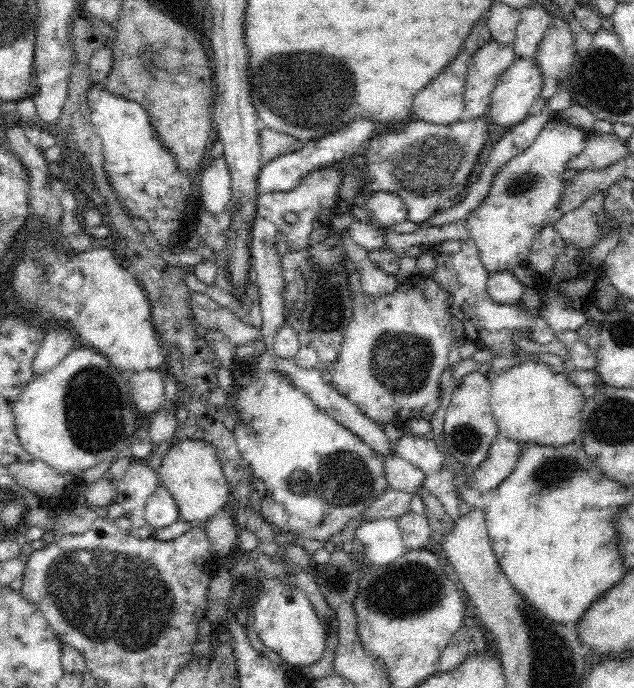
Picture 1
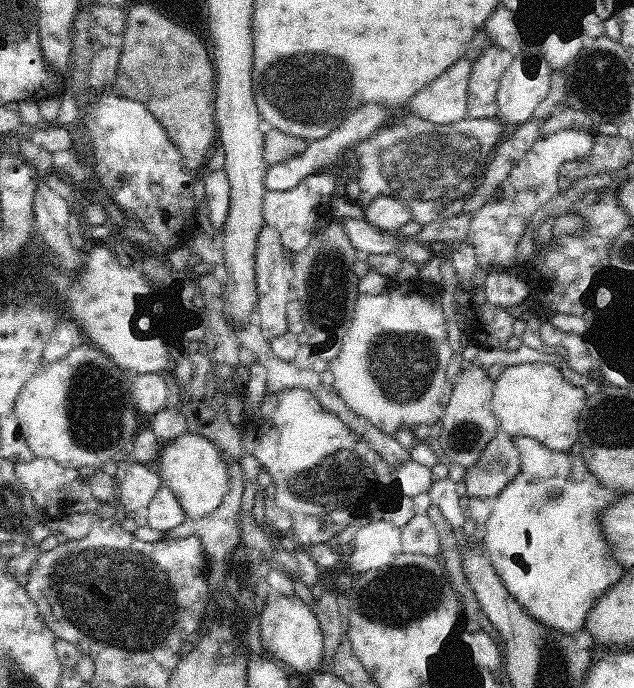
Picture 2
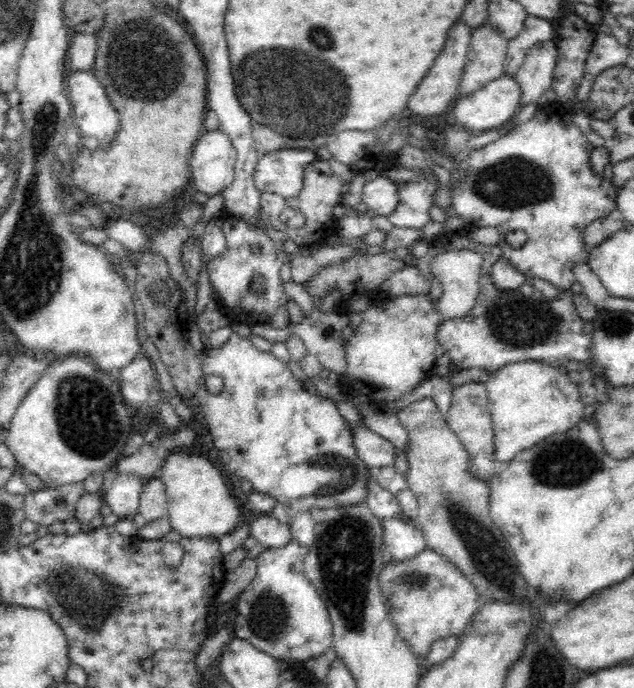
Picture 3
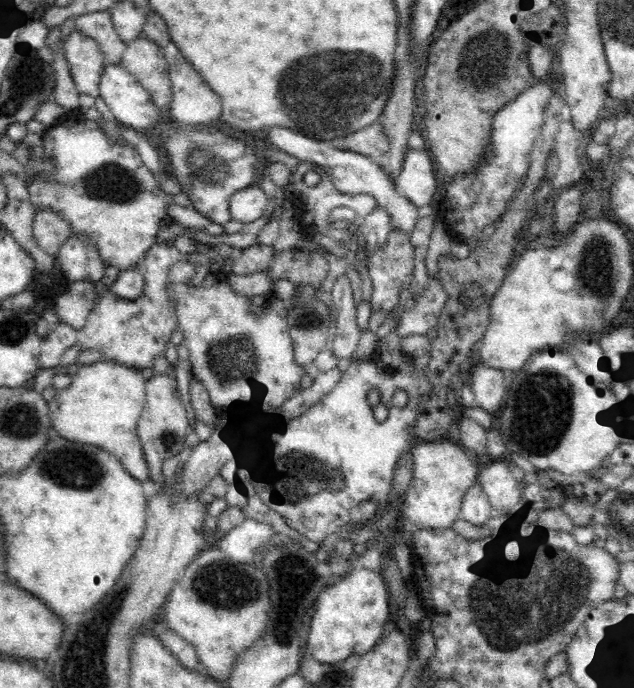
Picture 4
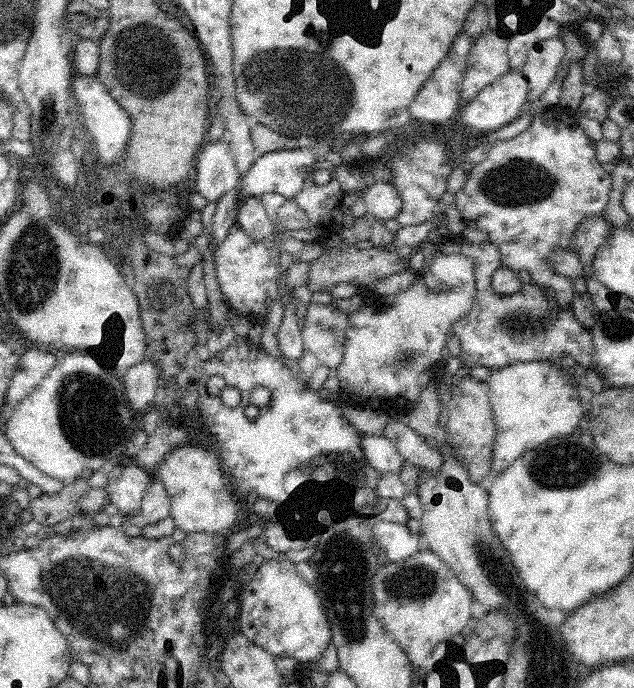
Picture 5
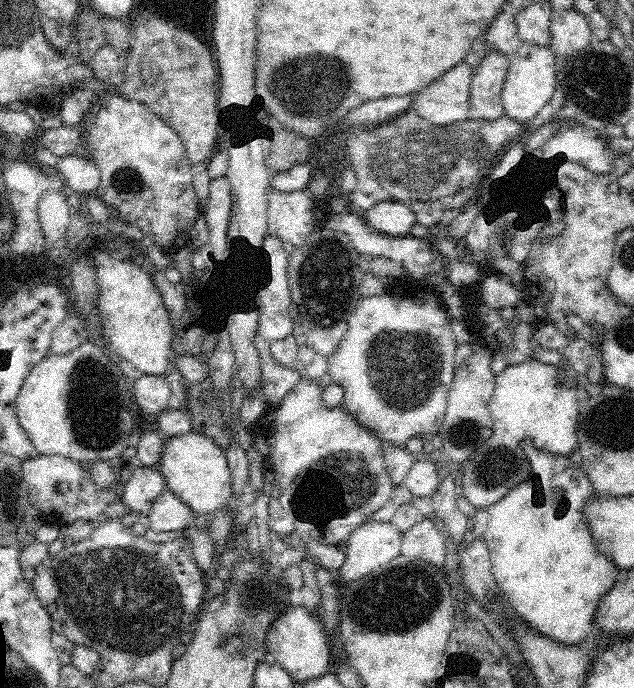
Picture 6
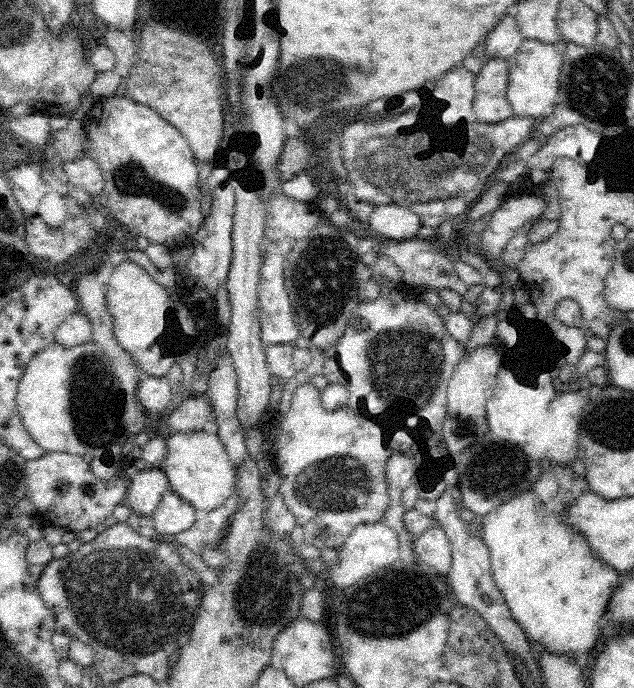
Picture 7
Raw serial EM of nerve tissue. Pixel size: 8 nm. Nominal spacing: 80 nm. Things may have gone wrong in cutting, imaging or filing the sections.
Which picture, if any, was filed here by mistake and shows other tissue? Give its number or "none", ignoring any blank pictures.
none

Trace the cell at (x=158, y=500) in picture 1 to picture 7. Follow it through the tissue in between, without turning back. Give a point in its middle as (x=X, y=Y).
(x=173, y=515)

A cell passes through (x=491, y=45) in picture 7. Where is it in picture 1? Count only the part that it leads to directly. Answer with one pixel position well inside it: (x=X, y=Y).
(x=503, y=21)

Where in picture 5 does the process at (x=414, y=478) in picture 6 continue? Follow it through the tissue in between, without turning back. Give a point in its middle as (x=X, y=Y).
(x=380, y=452)

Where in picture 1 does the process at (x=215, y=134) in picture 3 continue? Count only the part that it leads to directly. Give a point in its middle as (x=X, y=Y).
(x=216, y=189)

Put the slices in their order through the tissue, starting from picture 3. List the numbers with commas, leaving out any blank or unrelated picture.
3, 5, 4, 1, 2, 6, 7

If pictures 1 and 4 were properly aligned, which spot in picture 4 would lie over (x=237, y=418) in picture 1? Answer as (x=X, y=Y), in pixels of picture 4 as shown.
(x=396, y=418)

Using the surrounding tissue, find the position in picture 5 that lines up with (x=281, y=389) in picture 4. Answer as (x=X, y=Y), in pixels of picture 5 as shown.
(x=352, y=389)

